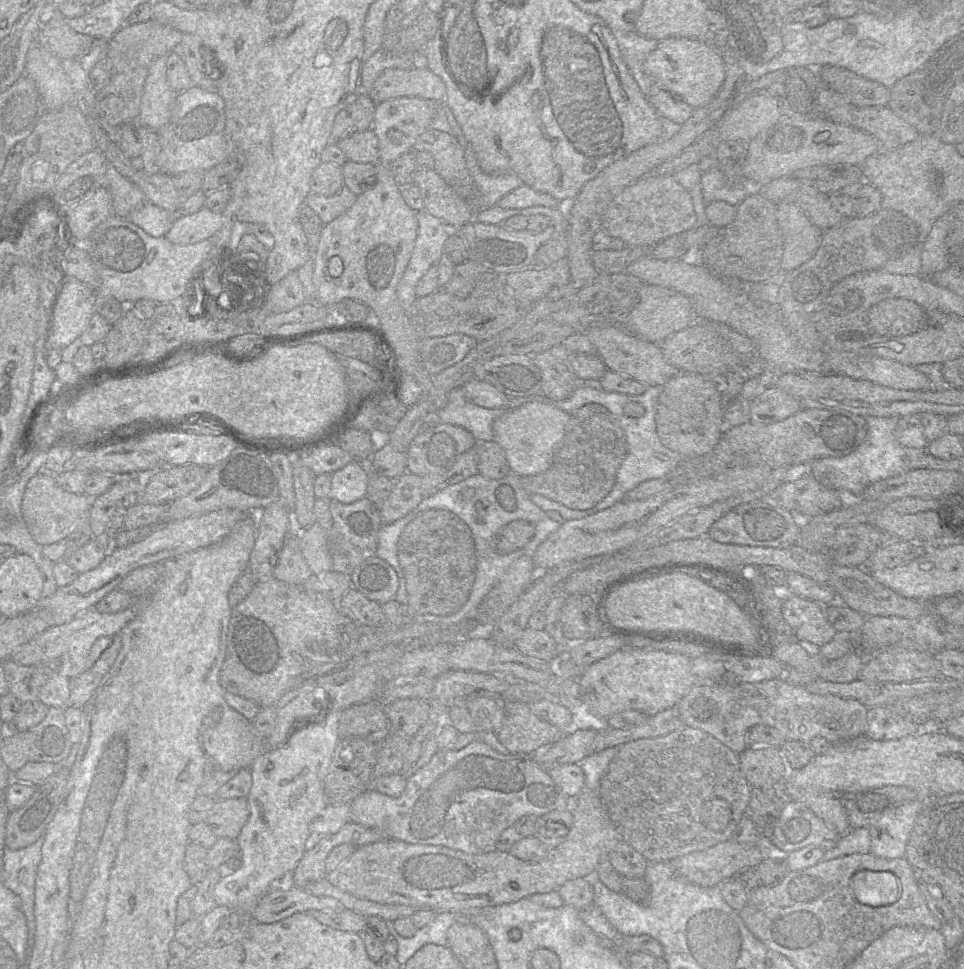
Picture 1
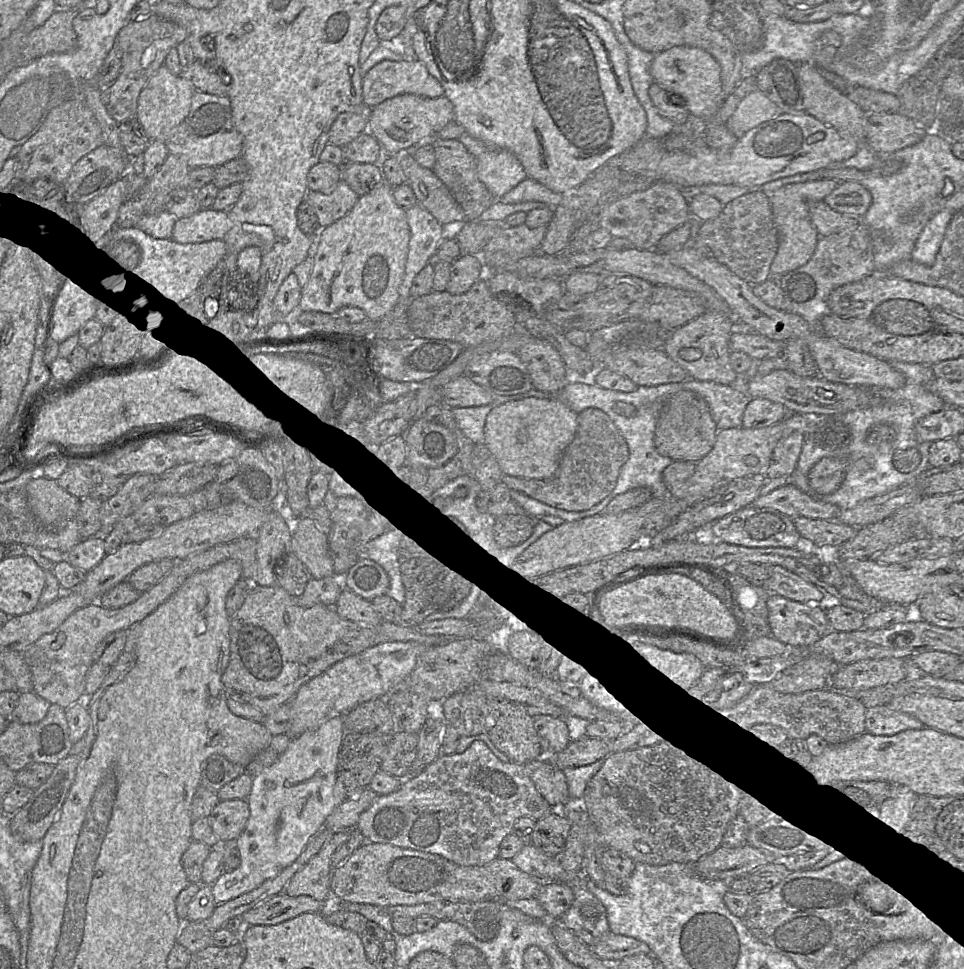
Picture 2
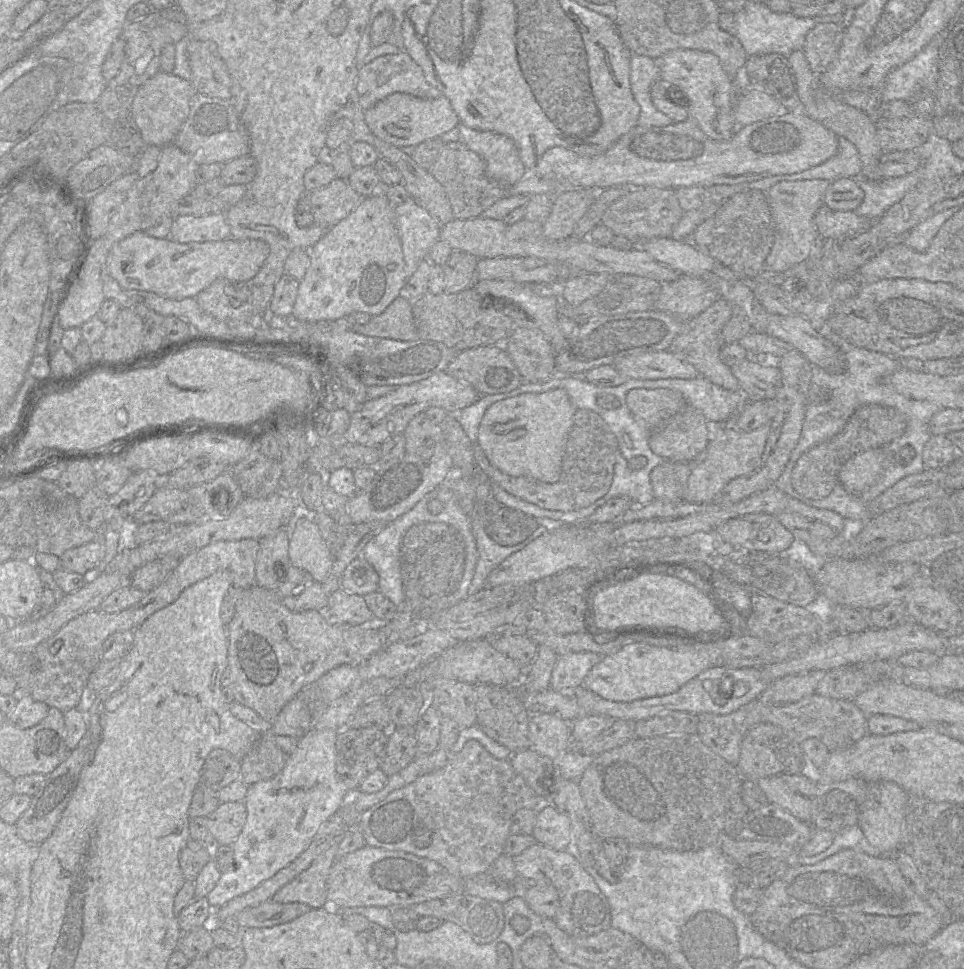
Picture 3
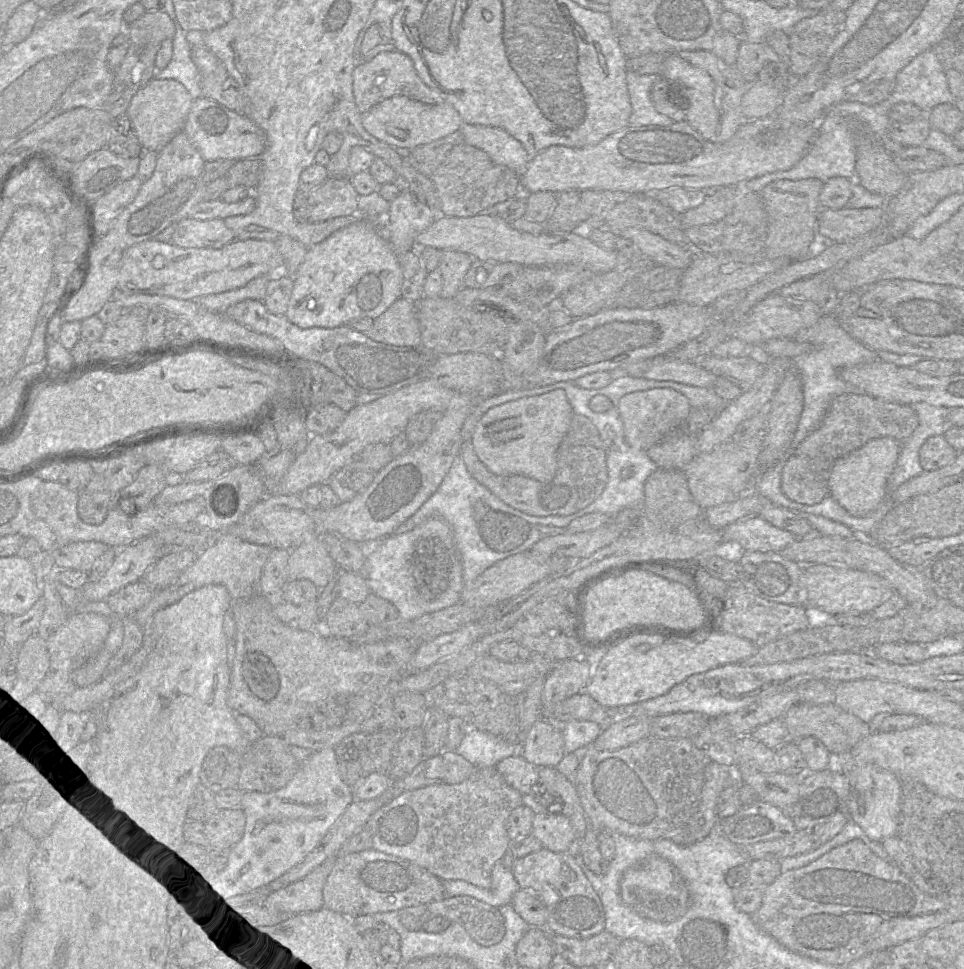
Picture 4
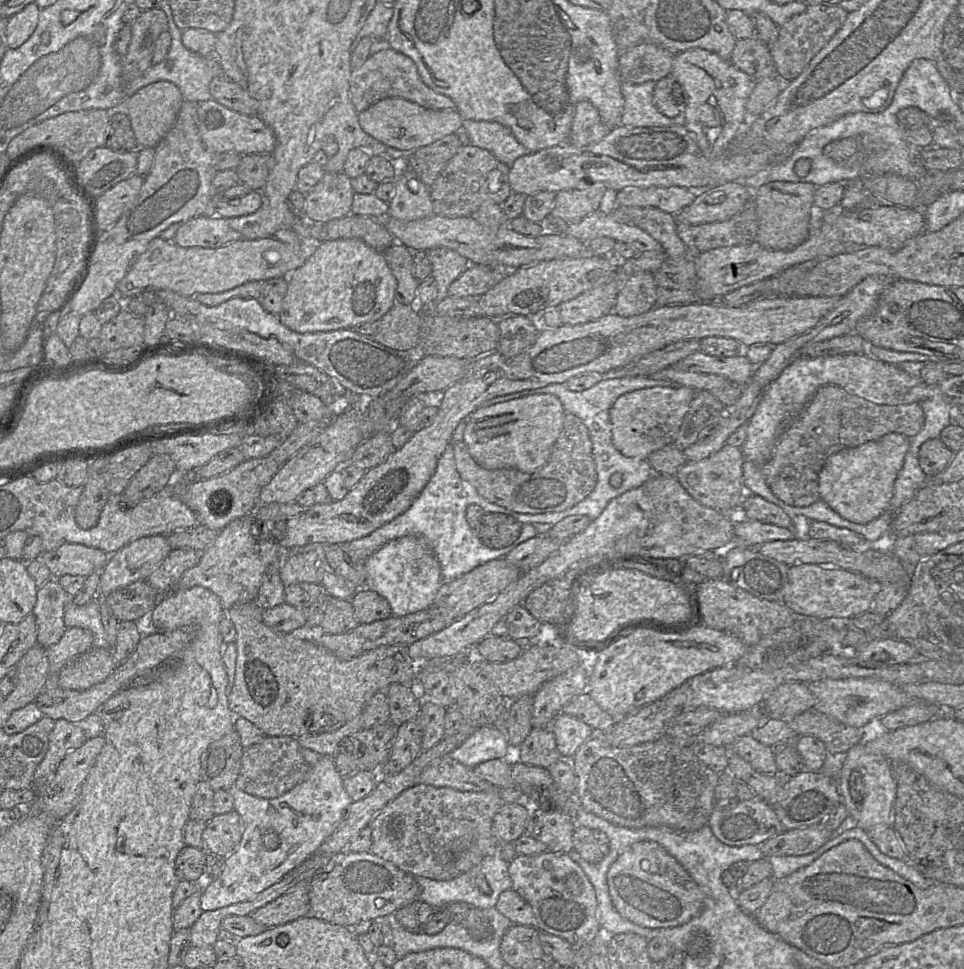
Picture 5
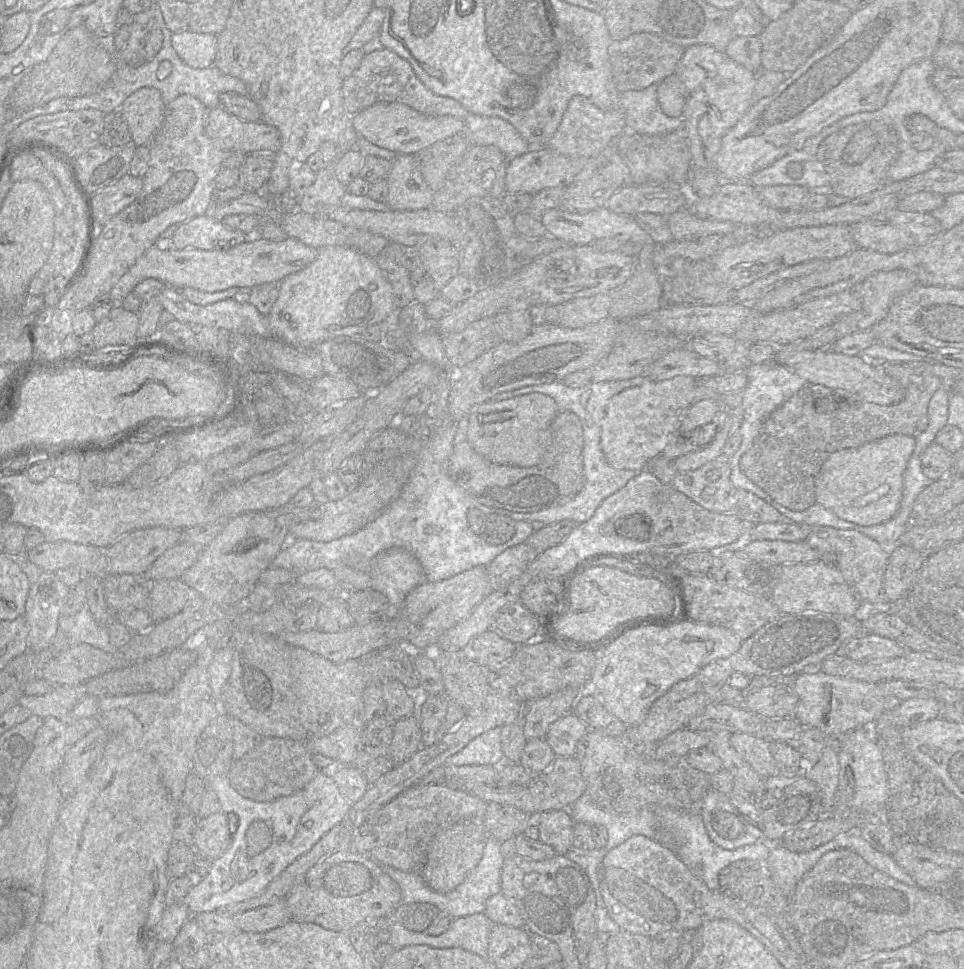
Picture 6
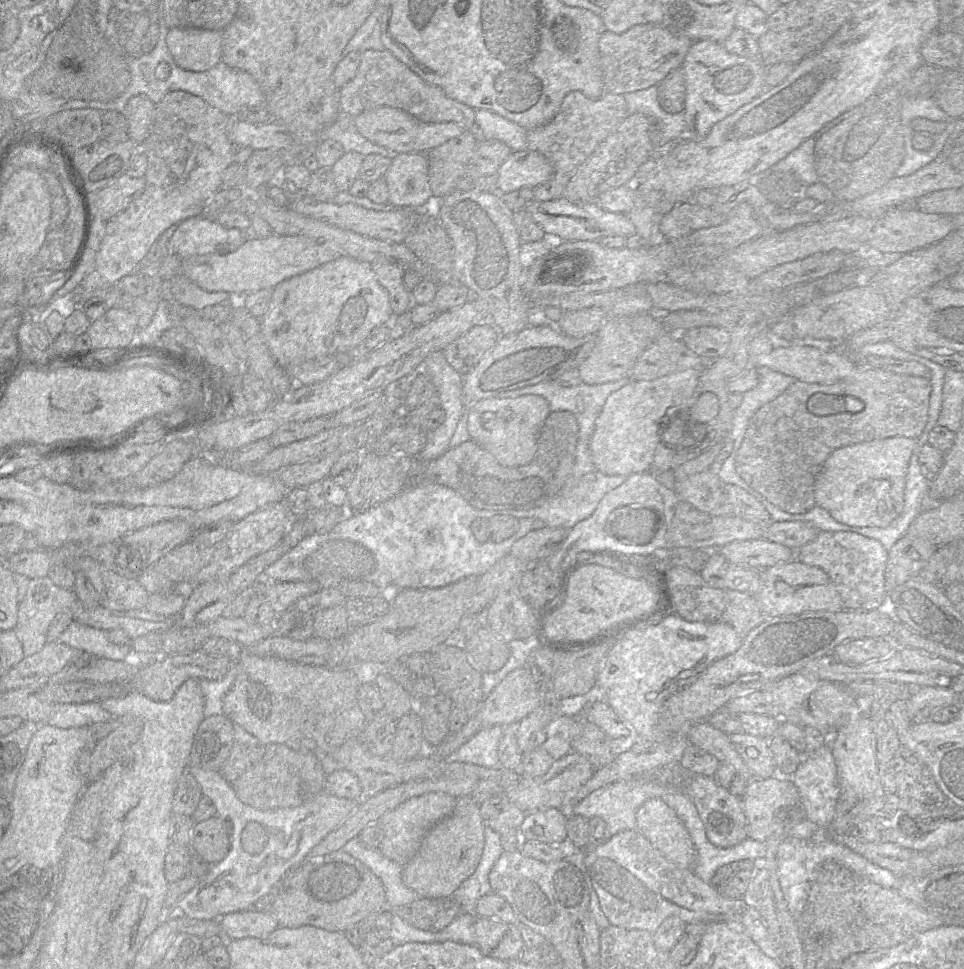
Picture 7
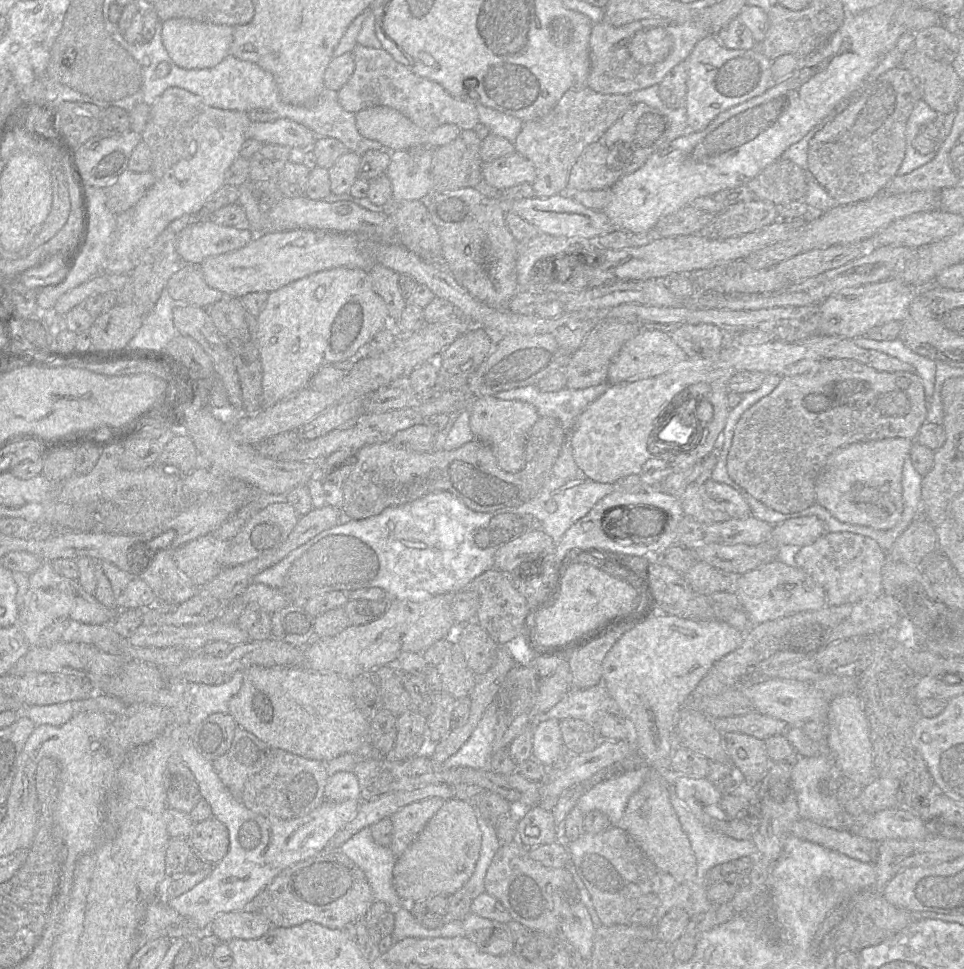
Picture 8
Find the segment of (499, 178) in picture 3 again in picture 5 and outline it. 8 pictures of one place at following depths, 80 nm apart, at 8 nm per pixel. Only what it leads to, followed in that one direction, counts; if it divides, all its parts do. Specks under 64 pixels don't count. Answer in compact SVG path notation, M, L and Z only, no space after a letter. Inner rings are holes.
M465 120L462 127L469 136L470 144L493 154L509 168L514 161L530 153L504 125L484 120Z

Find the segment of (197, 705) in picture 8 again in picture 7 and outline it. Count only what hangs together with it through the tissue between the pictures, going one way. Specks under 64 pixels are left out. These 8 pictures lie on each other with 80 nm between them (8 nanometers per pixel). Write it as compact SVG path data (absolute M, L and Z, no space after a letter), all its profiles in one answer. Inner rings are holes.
M233 665L220 680L200 680L200 688L204 696L205 719L223 713L223 701L237 677L237 665Z

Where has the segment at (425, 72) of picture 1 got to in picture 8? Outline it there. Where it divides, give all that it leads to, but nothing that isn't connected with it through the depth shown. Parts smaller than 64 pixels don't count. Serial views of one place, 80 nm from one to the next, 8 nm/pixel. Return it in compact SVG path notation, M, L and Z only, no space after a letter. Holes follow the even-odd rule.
M357 44L352 54L355 61L354 72L348 82L336 92L340 105L346 111L356 114L374 106L388 106L398 110L424 130L434 130L444 124L454 124L462 130L471 130L479 123L479 114L474 104L459 100L450 95L439 83L414 74L397 62L386 50Z

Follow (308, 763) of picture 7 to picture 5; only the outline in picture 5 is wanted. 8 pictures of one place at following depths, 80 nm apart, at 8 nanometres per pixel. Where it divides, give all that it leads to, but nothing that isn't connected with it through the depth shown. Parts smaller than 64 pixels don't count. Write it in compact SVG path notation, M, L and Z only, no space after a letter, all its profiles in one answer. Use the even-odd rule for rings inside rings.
M289 736L264 737L243 749L242 764L235 785L259 798L277 798L306 779L311 766L305 761L297 738Z

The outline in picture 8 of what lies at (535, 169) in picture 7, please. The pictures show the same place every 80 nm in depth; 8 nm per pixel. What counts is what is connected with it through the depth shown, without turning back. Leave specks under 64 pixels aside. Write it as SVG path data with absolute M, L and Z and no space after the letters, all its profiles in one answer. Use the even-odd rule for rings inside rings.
M514 152L492 162L482 163L482 180L501 192L519 184L533 184L536 171L533 164Z

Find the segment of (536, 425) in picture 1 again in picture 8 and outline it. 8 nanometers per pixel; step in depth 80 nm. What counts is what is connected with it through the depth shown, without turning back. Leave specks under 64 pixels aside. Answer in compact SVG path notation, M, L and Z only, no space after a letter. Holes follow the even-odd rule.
M483 396L471 401L469 424L475 439L491 446L499 467L506 472L515 473L525 466L528 434L539 418L536 408L527 402Z

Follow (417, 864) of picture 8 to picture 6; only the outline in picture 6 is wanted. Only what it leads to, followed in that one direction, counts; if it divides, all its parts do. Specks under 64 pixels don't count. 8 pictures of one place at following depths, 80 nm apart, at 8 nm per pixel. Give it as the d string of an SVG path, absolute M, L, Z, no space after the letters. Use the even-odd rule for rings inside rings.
M482 818L463 820L441 832L431 841L424 864L419 869L425 884L432 890L446 893L458 885L475 869L481 861L486 843L486 833Z

